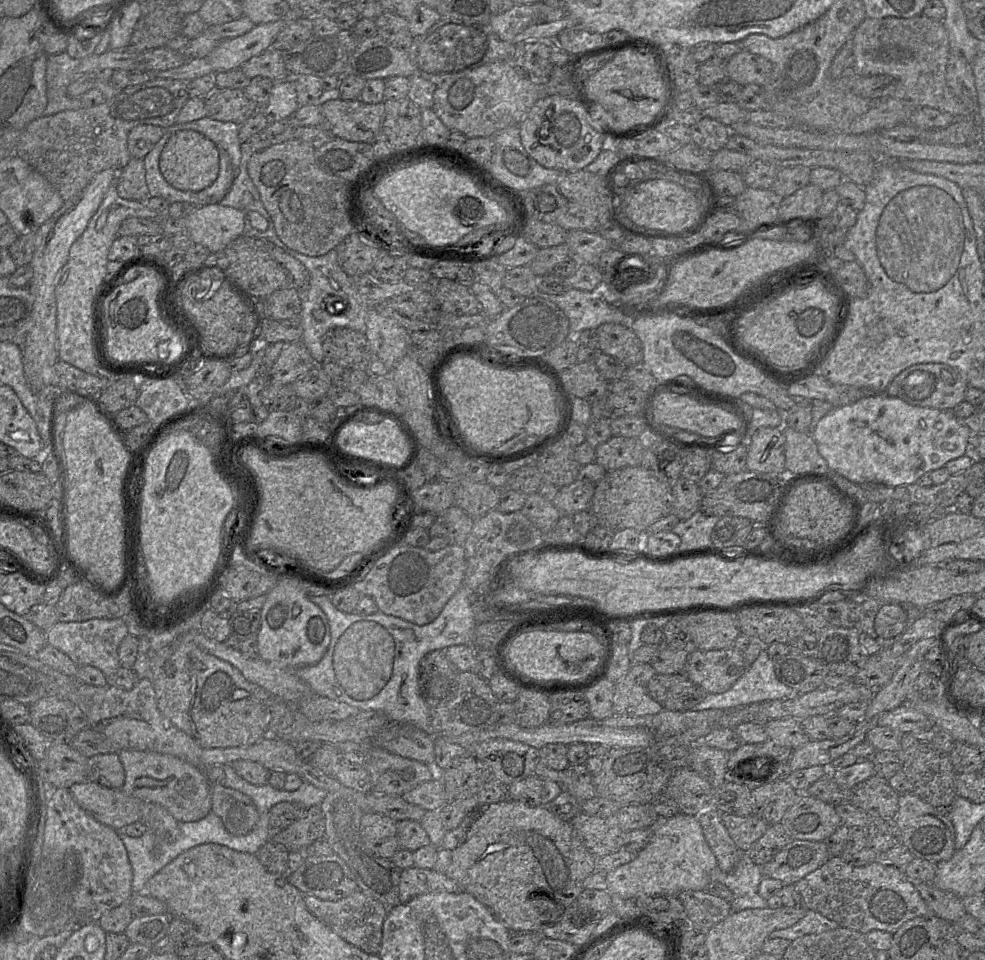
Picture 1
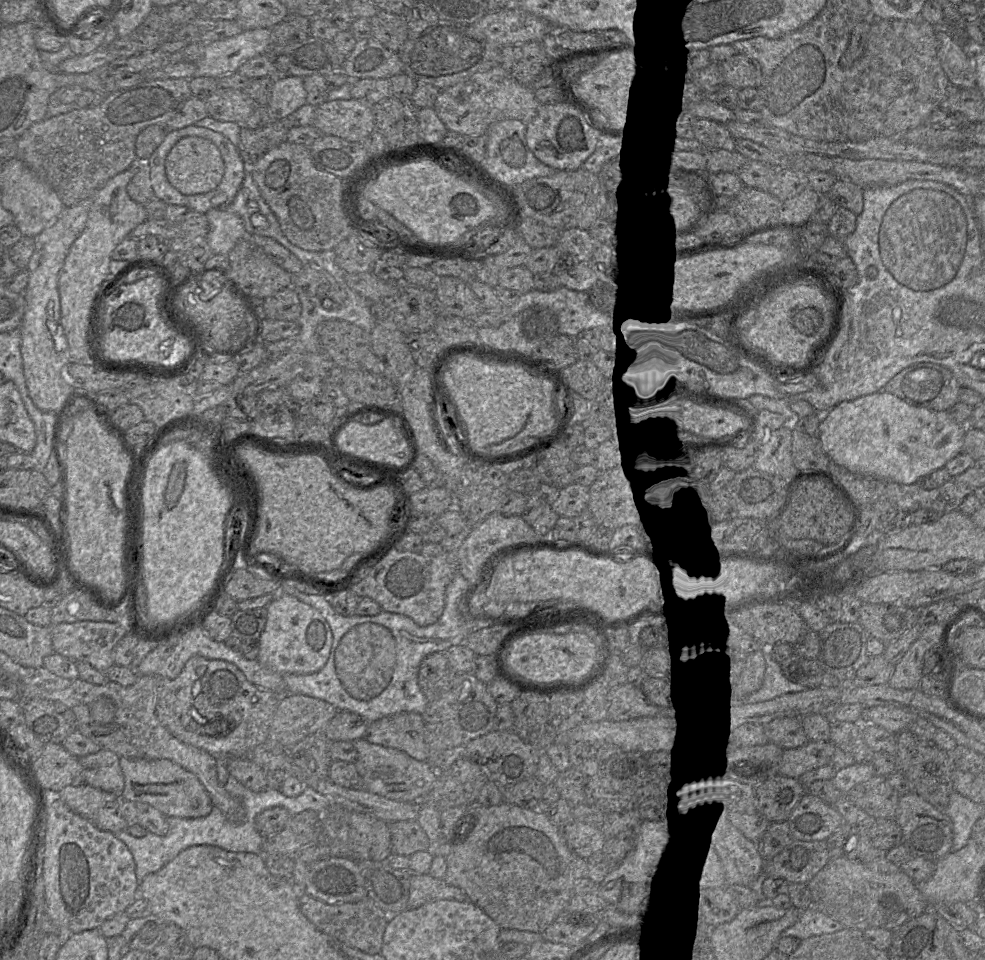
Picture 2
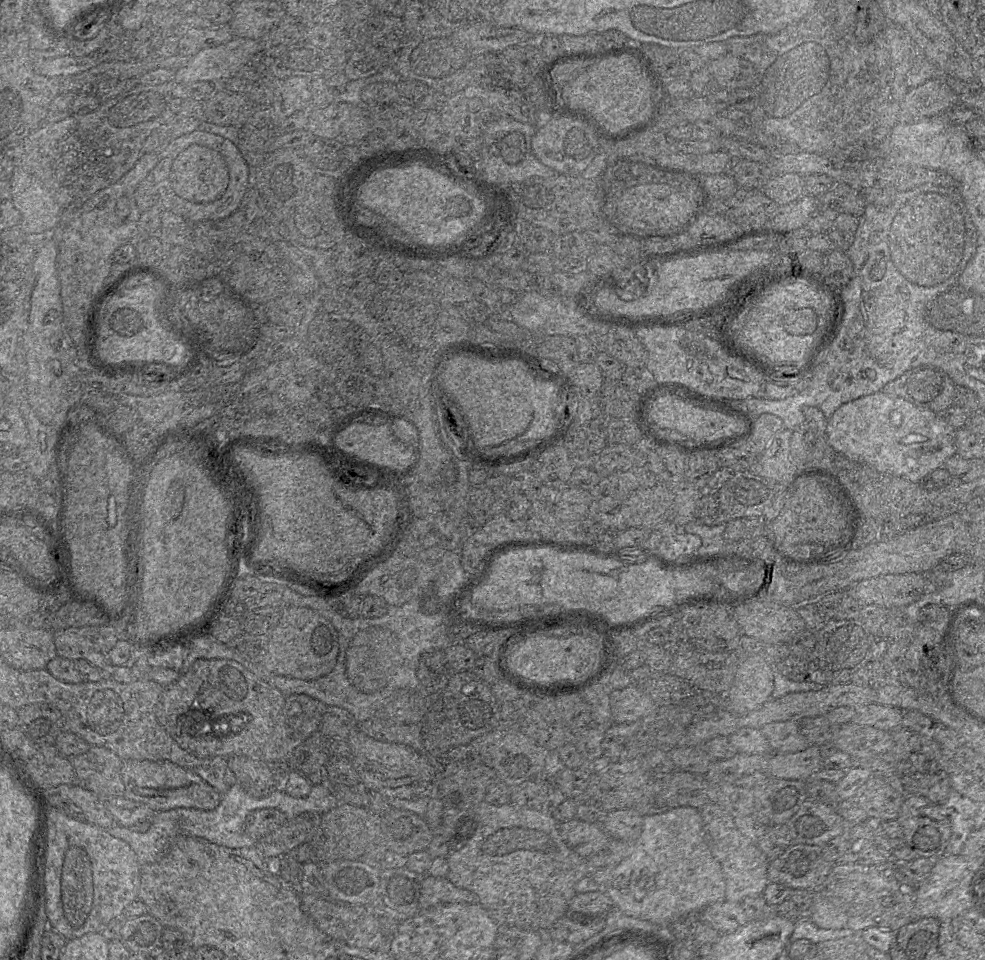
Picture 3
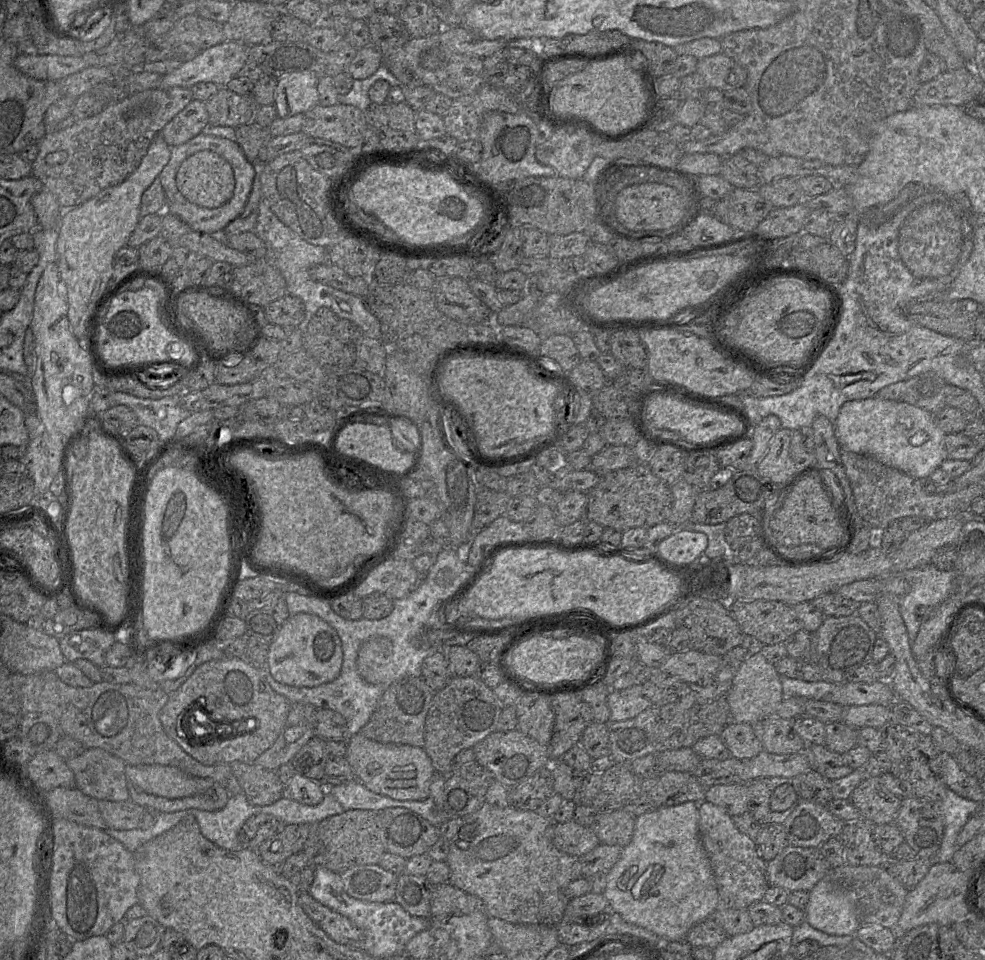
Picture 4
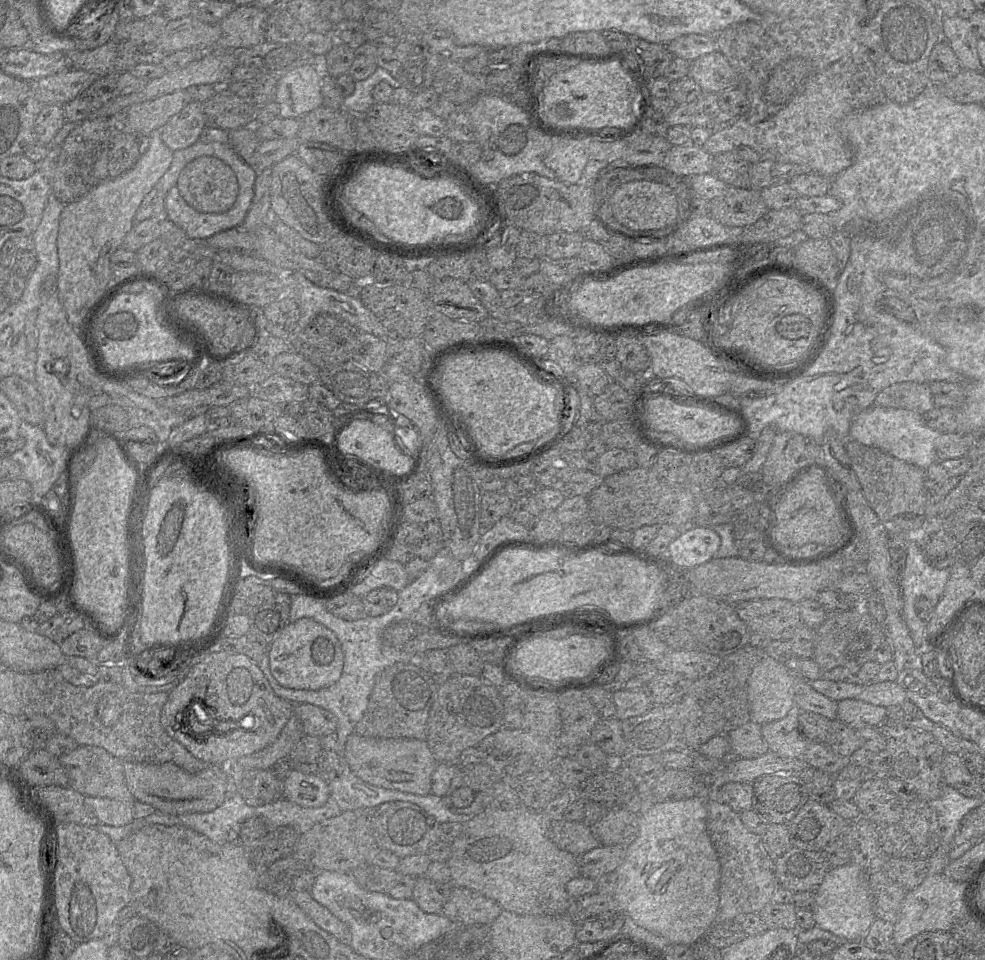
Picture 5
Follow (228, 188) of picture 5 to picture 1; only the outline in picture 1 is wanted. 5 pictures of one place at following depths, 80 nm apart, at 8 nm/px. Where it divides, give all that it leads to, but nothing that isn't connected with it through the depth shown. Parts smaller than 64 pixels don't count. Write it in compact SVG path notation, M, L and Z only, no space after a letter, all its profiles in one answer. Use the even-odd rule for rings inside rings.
M195 130L175 132L165 144L159 168L165 180L182 191L201 191L214 183L219 174L219 150L205 135Z

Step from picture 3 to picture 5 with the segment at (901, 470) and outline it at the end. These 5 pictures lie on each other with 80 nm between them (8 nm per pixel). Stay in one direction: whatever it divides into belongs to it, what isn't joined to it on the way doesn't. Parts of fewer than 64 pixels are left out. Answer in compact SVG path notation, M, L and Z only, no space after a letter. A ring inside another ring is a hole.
M875 405L856 415L851 423L849 440L876 447L905 462L926 470L938 461L936 440L940 433L929 428L921 414L902 408L877 407Z

